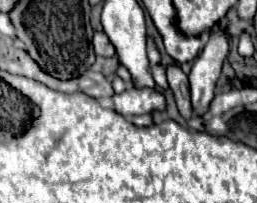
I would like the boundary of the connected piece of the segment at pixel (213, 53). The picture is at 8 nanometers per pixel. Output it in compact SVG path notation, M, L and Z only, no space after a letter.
M223 24L207 32L207 42L193 62L189 84L191 84L191 106L197 116L203 116L209 110L213 100L215 84L221 74L221 64L229 52L229 38L223 30Z

